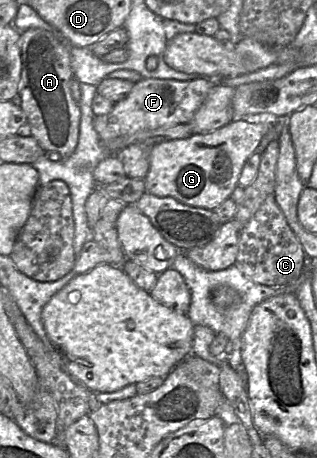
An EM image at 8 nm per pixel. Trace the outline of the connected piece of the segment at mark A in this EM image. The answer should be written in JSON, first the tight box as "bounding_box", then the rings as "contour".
{"bounding_box":[19,29,81,160],"contour":[[[28,29],[20,37],[21,79],[19,94],[21,109],[27,117],[31,136],[45,151],[59,153],[62,160],[69,158],[78,144],[81,111],[73,100],[70,81],[74,77],[70,53],[56,37],[44,29]]]}

